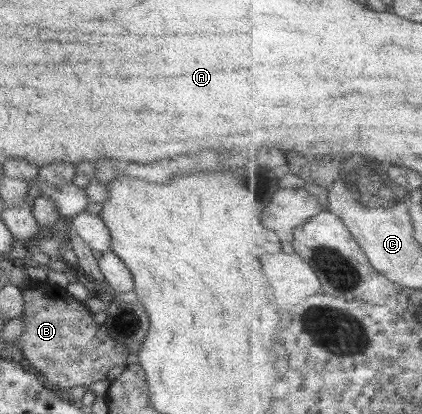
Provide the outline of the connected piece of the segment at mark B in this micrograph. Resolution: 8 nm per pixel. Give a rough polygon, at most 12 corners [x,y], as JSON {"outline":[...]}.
{"outline":[[24,284],[17,346],[57,390],[129,350],[66,288]]}

